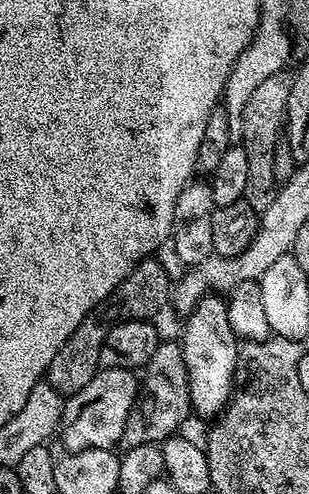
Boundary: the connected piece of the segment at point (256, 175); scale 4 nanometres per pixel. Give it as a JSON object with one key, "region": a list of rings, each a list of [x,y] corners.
{"region":[[[281,71],[269,76],[260,84],[256,91],[248,98],[244,106],[242,127],[240,130],[240,144],[248,155],[248,187],[246,188],[245,202],[251,205],[261,215],[278,197],[280,177],[274,170],[274,156],[278,153],[278,140],[284,137],[286,124],[286,108],[288,94],[292,91],[293,76],[289,72]]]}

